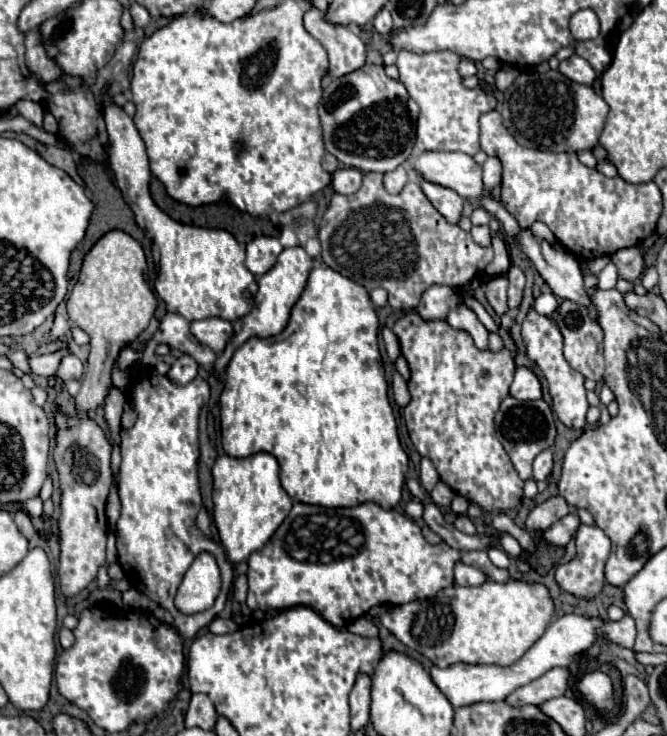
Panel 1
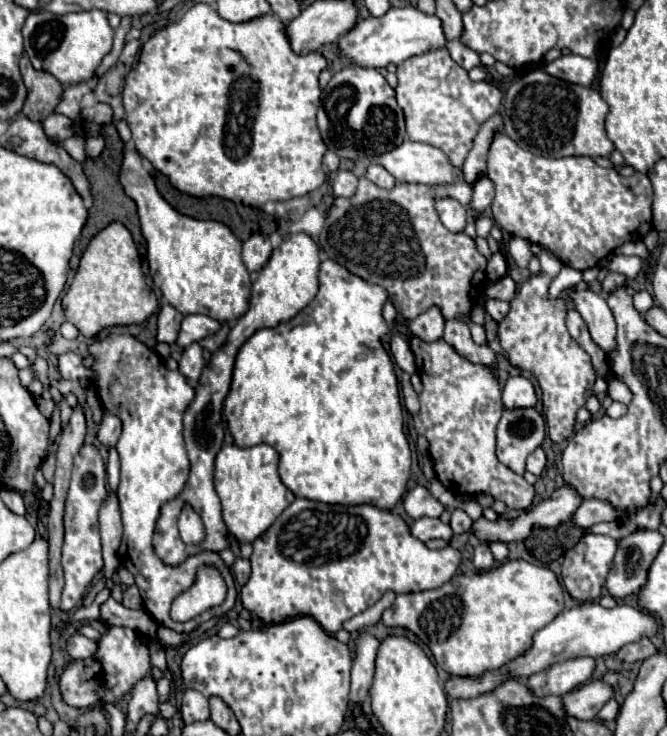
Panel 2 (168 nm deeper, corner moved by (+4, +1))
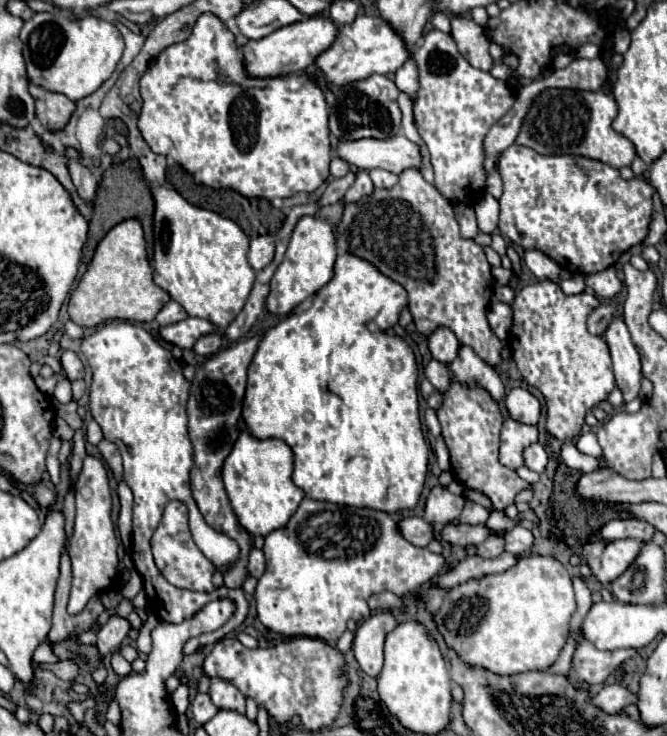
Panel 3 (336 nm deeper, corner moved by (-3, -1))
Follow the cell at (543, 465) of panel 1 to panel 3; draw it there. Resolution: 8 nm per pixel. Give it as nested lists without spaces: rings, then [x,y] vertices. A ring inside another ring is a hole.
[[[533,443],[529,445],[525,451],[523,451],[523,459],[525,459],[525,465],[531,469],[531,471],[537,471],[541,473],[547,465],[547,453],[545,449],[539,445],[539,443]]]

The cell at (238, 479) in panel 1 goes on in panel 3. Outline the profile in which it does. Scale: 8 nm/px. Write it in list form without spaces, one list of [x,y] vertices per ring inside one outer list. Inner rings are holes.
[[[243,431],[235,441],[231,455],[223,465],[223,483],[229,493],[233,511],[243,529],[251,535],[267,535],[279,527],[285,527],[289,517],[297,511],[305,497],[293,479],[293,451],[281,439],[257,439],[249,431]]]

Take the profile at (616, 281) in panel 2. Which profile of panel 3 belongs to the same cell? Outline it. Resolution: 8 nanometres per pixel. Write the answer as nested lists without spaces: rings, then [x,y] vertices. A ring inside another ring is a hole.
[[[609,267],[605,271],[599,271],[599,273],[585,275],[583,279],[585,279],[587,287],[591,287],[603,299],[613,299],[621,291],[621,287],[623,287],[619,277],[617,277],[617,271],[613,267]]]

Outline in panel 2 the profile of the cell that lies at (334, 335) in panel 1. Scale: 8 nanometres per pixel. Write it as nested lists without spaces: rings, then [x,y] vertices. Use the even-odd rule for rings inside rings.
[[[326,259],[320,263],[320,273],[318,273],[318,281],[320,281],[320,289],[314,297],[312,303],[306,305],[304,311],[300,311],[292,321],[288,321],[286,325],[280,323],[272,329],[260,329],[256,331],[238,351],[236,355],[236,363],[234,363],[234,375],[232,375],[232,385],[230,385],[230,393],[224,401],[224,417],[230,429],[230,435],[234,439],[234,445],[238,447],[254,447],[258,443],[266,443],[272,445],[278,455],[280,455],[280,479],[282,483],[296,495],[296,497],[304,497],[304,499],[312,499],[312,501],[322,501],[322,503],[340,503],[340,505],[360,505],[360,503],[368,503],[374,505],[378,509],[392,509],[396,503],[400,502],[406,493],[406,483],[410,477],[410,465],[412,465],[412,457],[410,457],[410,447],[406,441],[406,435],[402,431],[402,407],[400,407],[400,393],[398,393],[398,381],[394,375],[394,367],[390,357],[384,353],[382,345],[380,345],[380,337],[384,333],[388,333],[388,325],[382,319],[382,305],[388,299],[388,293],[384,287],[378,285],[370,285],[364,279],[352,275],[348,269],[344,269],[342,265]]]

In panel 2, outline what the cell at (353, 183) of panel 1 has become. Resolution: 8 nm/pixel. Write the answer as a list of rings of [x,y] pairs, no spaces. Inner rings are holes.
[[[338,171],[332,177],[332,189],[336,197],[352,197],[356,191],[356,185],[358,185],[358,179],[352,171]]]

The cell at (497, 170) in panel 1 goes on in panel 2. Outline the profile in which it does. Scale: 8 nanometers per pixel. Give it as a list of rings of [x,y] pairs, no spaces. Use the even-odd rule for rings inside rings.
[[[480,177],[474,185],[474,195],[472,195],[472,209],[476,213],[484,213],[484,209],[492,203],[494,199],[494,185],[490,181],[490,177]]]

